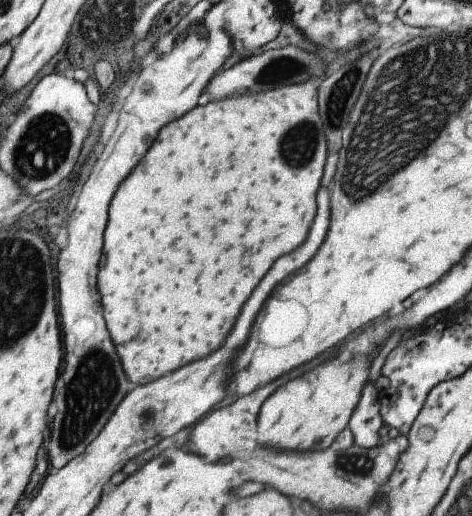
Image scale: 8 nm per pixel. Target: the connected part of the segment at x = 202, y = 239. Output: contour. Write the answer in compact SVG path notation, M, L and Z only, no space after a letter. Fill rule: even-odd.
M317 79L303 80L292 84L271 88L263 93L239 94L220 100L213 100L203 106L195 106L178 120L162 125L138 161L125 179L119 183L108 203L108 218L102 233L102 250L99 258L97 289L100 295L103 321L110 340L118 355L122 370L131 383L138 386L148 384L167 375L171 371L187 365L189 361L207 357L217 351L233 321L247 301L249 293L257 287L261 277L273 265L273 261L285 253L291 253L307 237L309 225L315 215L315 193L319 189L323 161L325 161L325 135L317 115L317 94L314 84Z

